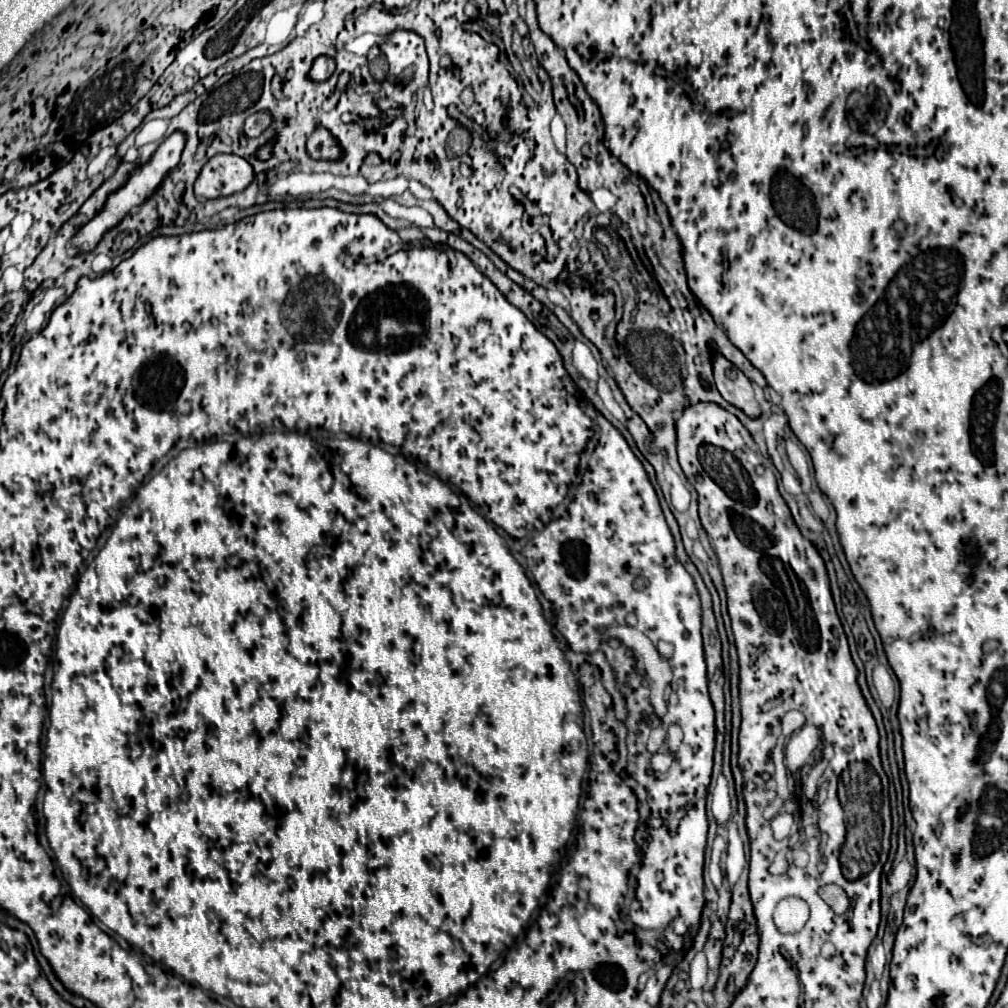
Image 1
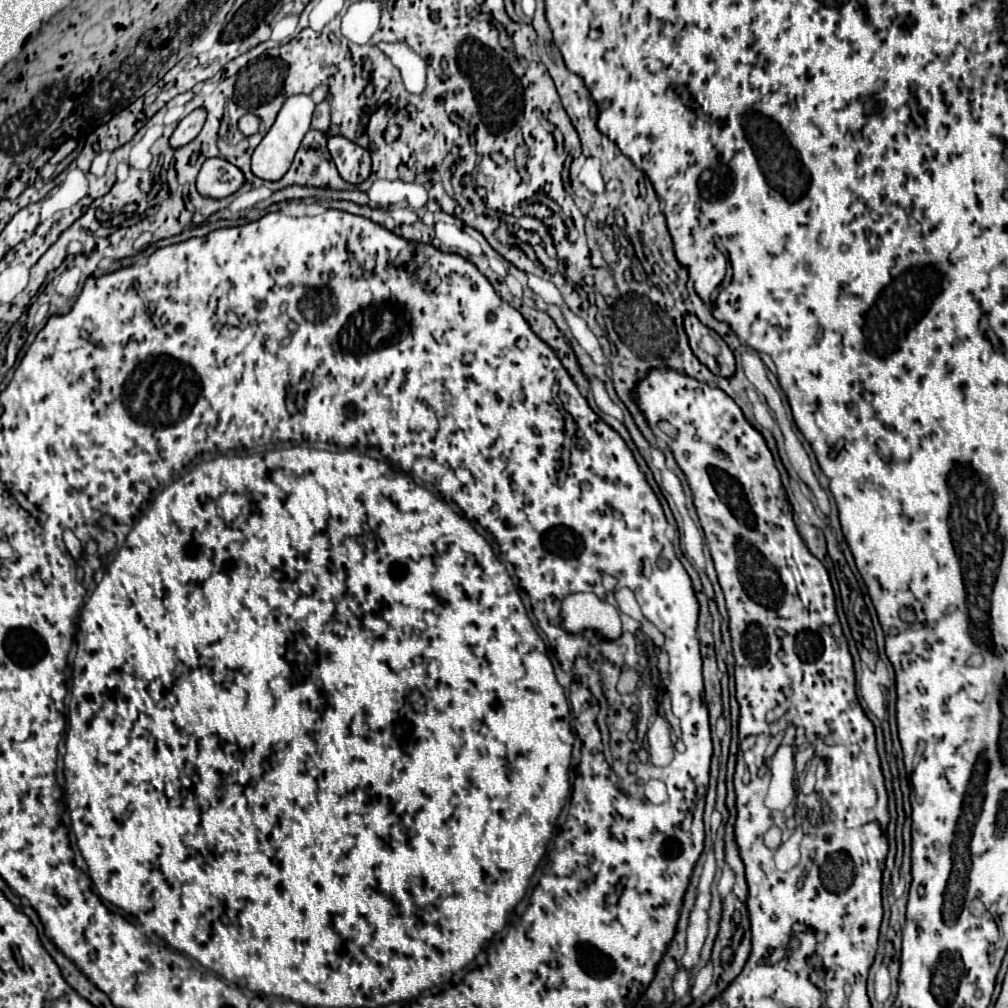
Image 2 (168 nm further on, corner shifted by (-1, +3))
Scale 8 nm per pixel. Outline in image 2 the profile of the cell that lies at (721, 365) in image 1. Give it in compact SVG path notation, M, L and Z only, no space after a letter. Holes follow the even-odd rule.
M686 314L684 330L690 340L694 356L706 364L714 374L732 376L736 370L734 354L726 346L726 342L708 326L704 326L694 314Z

